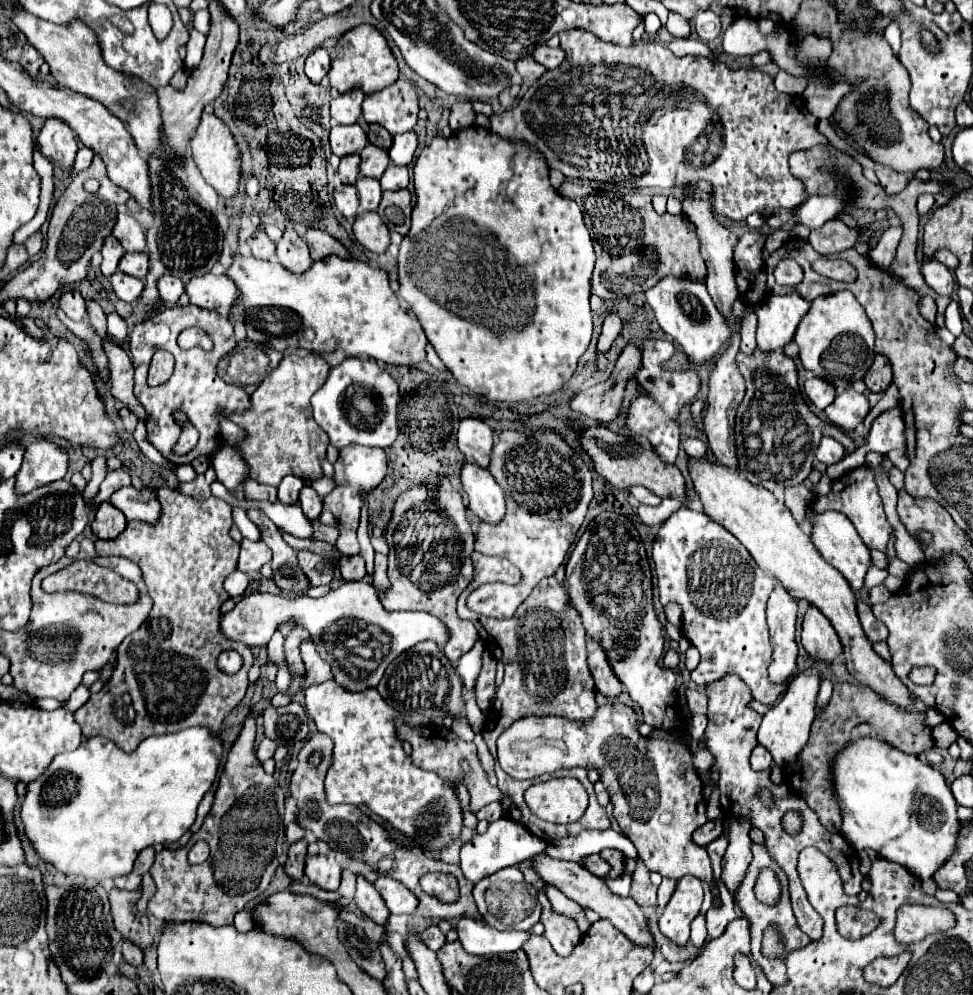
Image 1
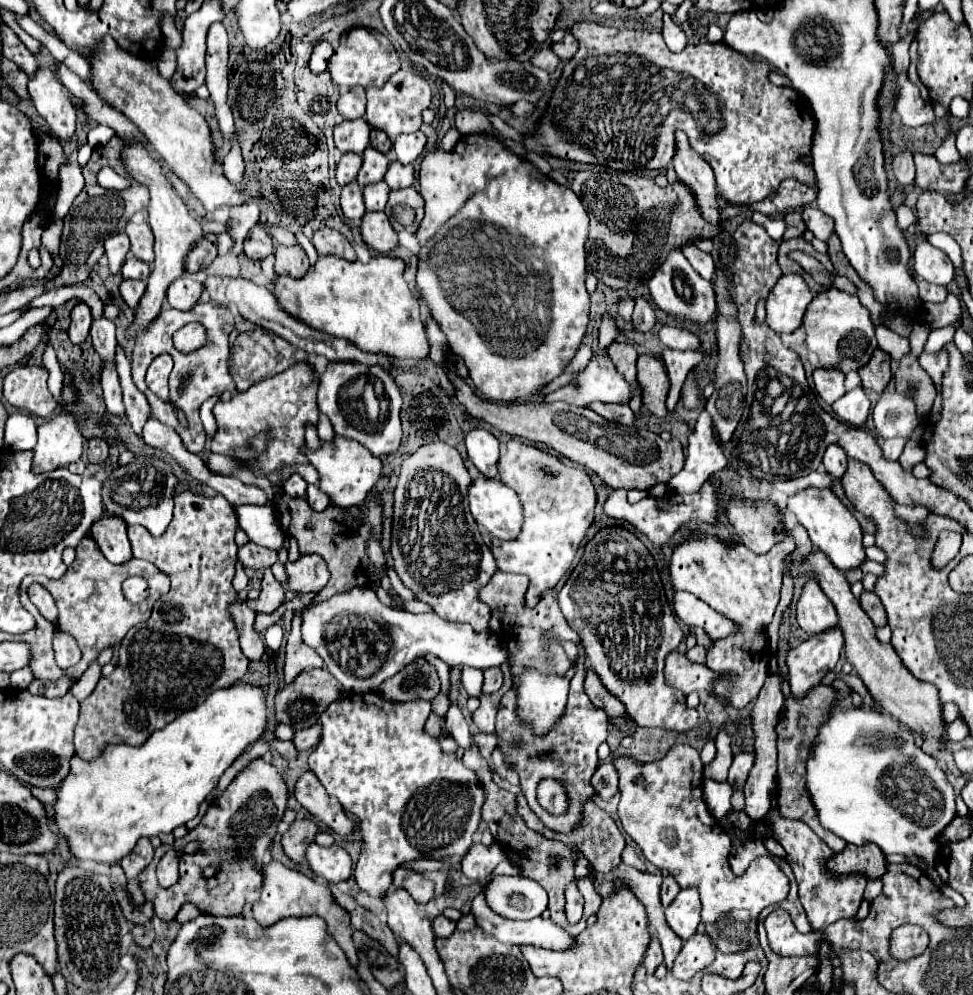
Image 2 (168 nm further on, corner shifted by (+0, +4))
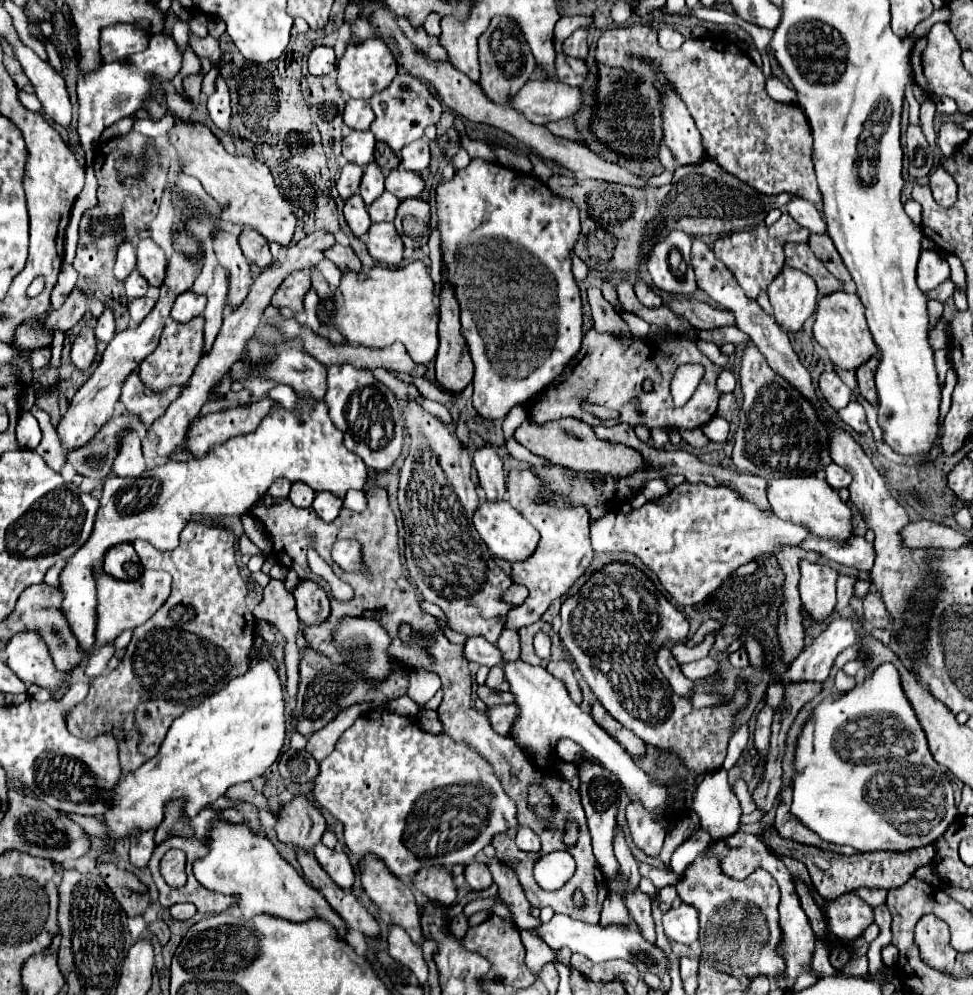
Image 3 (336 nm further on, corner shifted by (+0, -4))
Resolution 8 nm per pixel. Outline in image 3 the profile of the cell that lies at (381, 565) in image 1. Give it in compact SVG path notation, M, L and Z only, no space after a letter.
M436 619L437 625L439 625L439 629L445 633L445 637L451 641L451 643L459 643L459 645L463 645L465 643L465 635L461 635L461 633L455 633L455 631L451 631L449 627L447 627L447 623L443 623L439 619Z

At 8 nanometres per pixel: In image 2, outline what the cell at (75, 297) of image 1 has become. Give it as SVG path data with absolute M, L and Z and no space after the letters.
M79 303L79 305L73 307L73 311L71 311L71 325L69 325L69 331L67 331L73 345L81 345L87 339L91 321L93 321L93 317L91 317L89 305Z

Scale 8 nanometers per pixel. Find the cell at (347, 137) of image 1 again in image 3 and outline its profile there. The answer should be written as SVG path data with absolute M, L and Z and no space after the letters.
M349 131L343 137L343 157L357 165L367 165L373 161L375 137L371 131Z

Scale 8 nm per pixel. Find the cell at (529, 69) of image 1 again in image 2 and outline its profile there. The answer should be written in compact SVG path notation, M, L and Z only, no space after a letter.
M549 47L539 49L539 51L533 55L533 59L531 59L533 65L537 65L537 67L541 67L541 69L547 69L549 73L553 73L553 71L557 69L559 61L561 61L561 59L559 59Z

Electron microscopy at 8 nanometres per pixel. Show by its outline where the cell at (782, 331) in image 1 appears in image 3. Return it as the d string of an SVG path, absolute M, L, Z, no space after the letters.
M783 267L781 275L777 275L777 279L769 285L767 293L777 325L789 333L797 333L815 313L817 285L809 275L797 269Z

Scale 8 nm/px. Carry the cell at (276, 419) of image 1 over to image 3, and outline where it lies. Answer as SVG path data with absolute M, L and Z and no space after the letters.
M259 399L255 403L211 413L193 421L187 433L187 449L195 457L205 457L215 445L223 445L235 435L251 433L275 403L275 399Z

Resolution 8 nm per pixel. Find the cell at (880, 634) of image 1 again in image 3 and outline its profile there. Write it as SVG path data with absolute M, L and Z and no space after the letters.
M867 593L863 597L863 607L865 607L865 621L869 627L877 629L887 629L889 625L889 613L877 593Z

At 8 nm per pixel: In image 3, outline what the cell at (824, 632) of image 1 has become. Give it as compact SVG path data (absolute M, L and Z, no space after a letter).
M801 563L799 593L803 611L813 623L823 623L835 613L835 581L837 571L827 565Z

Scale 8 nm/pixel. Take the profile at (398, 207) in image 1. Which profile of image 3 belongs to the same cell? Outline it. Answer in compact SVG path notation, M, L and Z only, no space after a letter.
M419 197L401 201L393 223L395 223L395 229L397 229L399 237L403 239L405 247L409 247L409 249L421 247L423 243L427 243L429 233L431 233L429 203L421 201Z

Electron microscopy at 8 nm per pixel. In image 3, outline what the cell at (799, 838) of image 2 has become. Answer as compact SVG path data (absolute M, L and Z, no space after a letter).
M813 891L813 899L827 917L829 931L833 931L839 939L853 941L873 923L873 909L855 893L851 893L851 897L839 897L827 903Z

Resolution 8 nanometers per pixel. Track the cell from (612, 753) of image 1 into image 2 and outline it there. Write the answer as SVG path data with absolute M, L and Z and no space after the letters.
M677 743L661 761L641 765L633 759L617 759L615 767L619 771L619 819L623 823L625 833L641 847L645 859L649 863L661 863L663 869L667 869L681 889L697 887L703 903L703 925L707 935L711 937L715 949L721 953L739 953L745 949L751 949L753 943L757 943L757 917L759 913L783 901L789 893L789 879L785 873L773 863L771 857L757 857L751 861L751 867L741 875L735 877L735 873L729 869L727 857L731 851L731 837L723 831L723 827L713 819L713 815L707 811L707 805L703 801L701 785L703 785L703 763L699 757L699 751L693 749L687 743Z

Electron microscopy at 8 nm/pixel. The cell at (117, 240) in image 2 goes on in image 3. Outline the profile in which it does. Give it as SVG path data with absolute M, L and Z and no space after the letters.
M127 241L123 245L117 247L117 263L115 263L115 277L119 281L125 281L125 277L129 277L129 273L135 269L137 257L135 257L135 247Z

